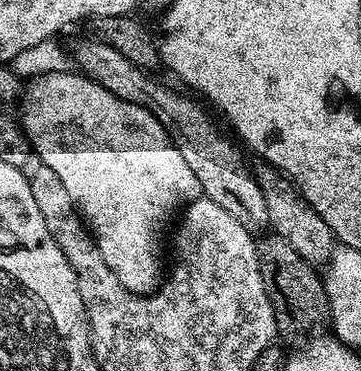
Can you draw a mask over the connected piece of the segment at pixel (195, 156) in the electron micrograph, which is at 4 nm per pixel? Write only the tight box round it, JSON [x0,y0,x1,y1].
[70,37,269,233]

